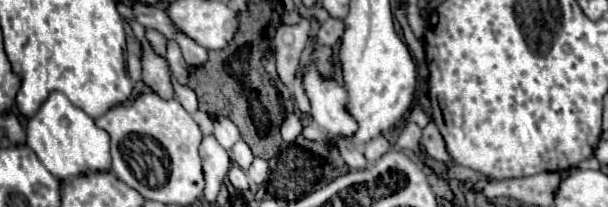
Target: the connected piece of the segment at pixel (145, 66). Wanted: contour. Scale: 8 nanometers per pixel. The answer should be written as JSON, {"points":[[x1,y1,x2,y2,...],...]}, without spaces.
{"points":[[134,21,134,23,130,23,130,25,132,25,136,37,138,37,140,43,142,43,142,49,144,49,144,57,142,57,142,81,144,81,154,93,158,93,160,97,164,97,164,99,174,97,174,89,172,89,172,83,170,83,170,73,168,73,168,63,166,63,166,59,158,57,158,55,152,51,150,43,148,43,146,37,144,37,144,27,142,27,140,23]]}

